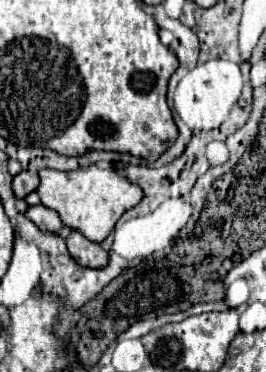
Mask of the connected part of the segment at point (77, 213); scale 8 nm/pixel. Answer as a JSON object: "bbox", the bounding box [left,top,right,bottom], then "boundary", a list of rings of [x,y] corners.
{"bbox":[37,165,141,243],"boundary":[[[97,165],[85,167],[85,169],[77,169],[77,171],[57,171],[57,169],[44,168],[39,171],[40,185],[37,189],[41,203],[53,211],[59,213],[59,219],[63,221],[63,225],[83,233],[89,241],[101,243],[115,227],[117,219],[131,207],[135,207],[141,201],[141,187],[137,187],[135,183],[129,183],[127,179],[119,177],[113,169],[101,169]]]}

